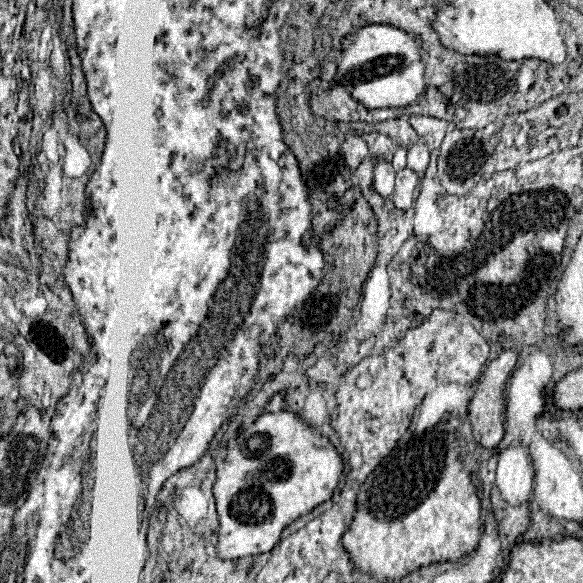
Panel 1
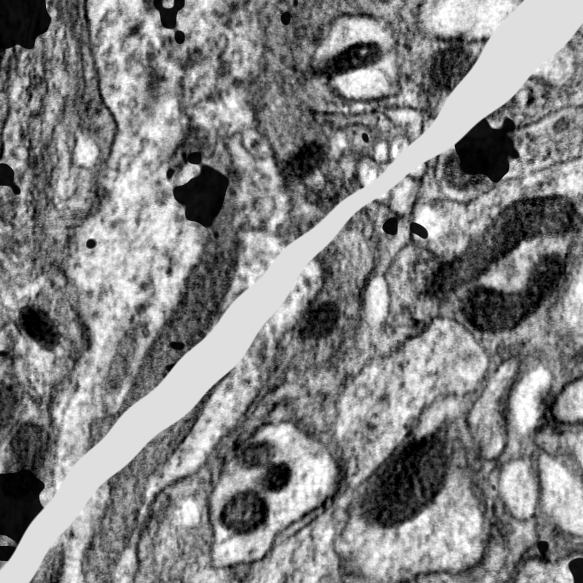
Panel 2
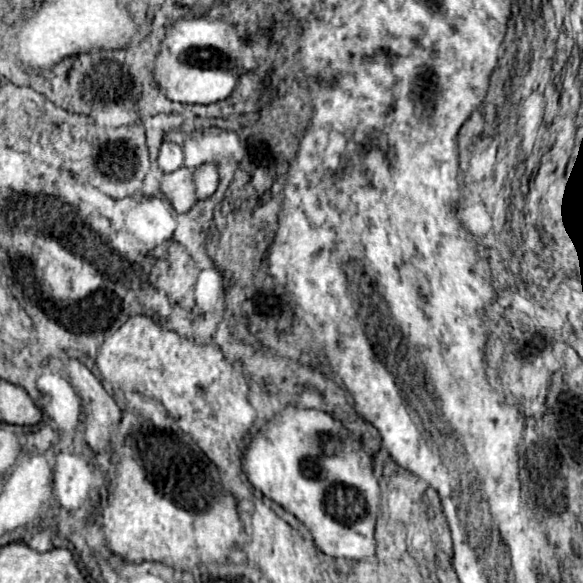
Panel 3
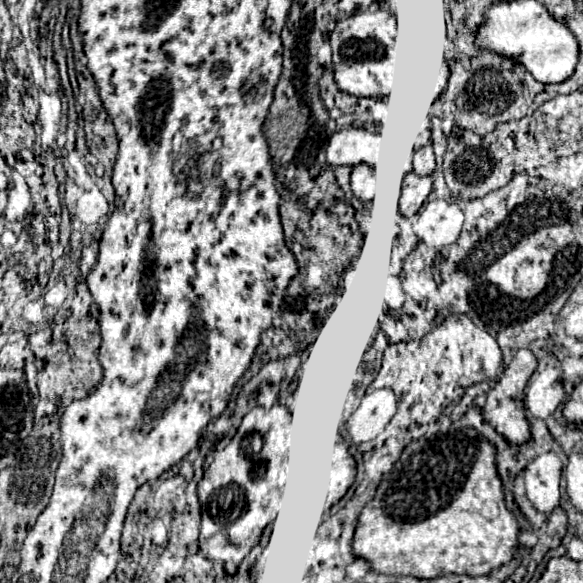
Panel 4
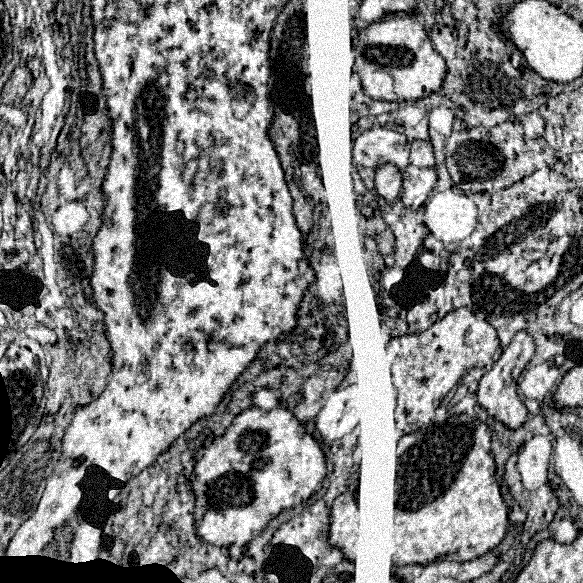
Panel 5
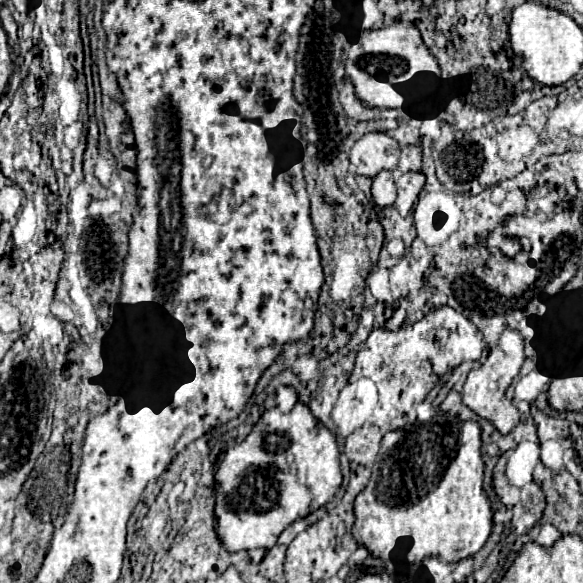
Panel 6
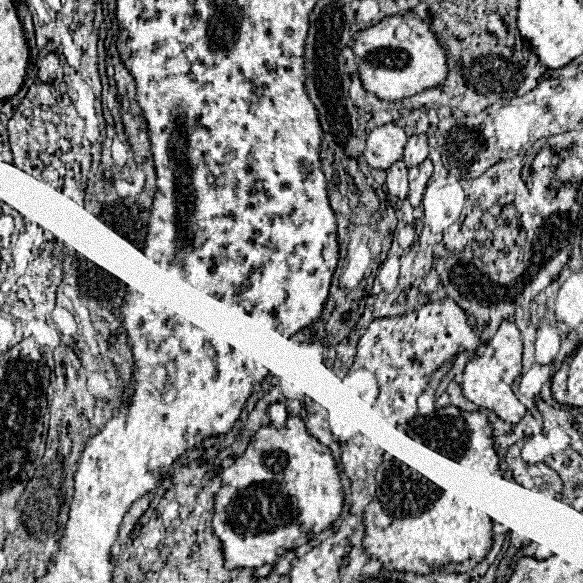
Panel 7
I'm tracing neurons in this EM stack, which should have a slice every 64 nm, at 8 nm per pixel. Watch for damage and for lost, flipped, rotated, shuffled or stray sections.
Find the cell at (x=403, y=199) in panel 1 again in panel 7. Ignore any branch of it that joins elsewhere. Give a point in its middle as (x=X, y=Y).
(x=419, y=178)

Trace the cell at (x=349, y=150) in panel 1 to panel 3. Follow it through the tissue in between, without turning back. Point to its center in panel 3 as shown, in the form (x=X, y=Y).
(x=206, y=150)

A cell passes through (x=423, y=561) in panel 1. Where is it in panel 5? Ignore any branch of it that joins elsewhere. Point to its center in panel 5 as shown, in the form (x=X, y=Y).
(x=437, y=499)

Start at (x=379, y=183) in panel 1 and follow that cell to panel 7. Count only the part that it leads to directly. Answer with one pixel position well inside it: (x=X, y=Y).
(x=397, y=182)

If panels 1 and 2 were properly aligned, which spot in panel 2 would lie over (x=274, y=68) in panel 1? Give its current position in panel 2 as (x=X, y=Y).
(x=244, y=55)

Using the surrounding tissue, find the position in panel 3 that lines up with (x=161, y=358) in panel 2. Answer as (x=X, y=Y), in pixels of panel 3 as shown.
(x=415, y=372)

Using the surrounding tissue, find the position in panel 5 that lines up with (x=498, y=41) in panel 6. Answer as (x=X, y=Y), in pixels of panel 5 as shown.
(x=507, y=40)

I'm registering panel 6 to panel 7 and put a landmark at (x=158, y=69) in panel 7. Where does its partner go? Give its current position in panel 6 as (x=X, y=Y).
(x=149, y=76)

